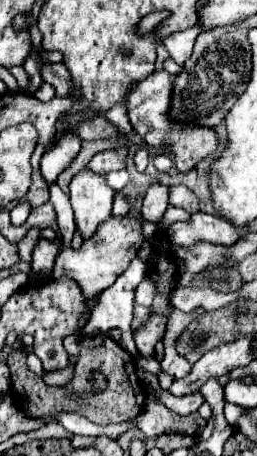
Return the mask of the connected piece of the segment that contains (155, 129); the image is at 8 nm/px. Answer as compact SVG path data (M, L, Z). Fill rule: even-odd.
M155 71L149 75L149 79L141 79L133 91L125 97L127 111L129 111L129 121L133 125L133 131L149 145L155 149L165 149L175 155L175 167L179 171L189 171L195 167L207 153L209 153L209 143L215 143L215 133L213 129L197 129L197 131L185 131L179 129L167 115L169 111L169 95L171 95L173 83L171 75L167 71Z

